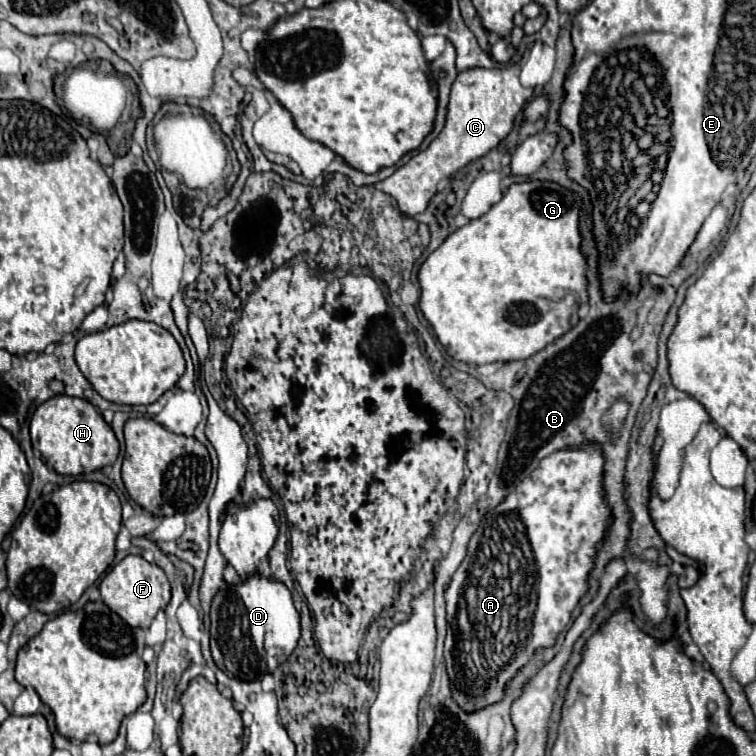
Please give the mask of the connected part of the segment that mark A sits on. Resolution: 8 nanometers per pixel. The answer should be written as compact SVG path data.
M587 442L587 446L577 446L575 450L557 450L543 458L543 462L495 506L495 512L487 510L473 532L467 544L467 556L445 590L447 636L443 646L451 698L455 698L467 714L501 702L509 682L531 662L535 650L555 644L559 632L571 622L573 608L587 594L587 576L595 568L599 544L613 524L603 474L605 456L597 442Z

